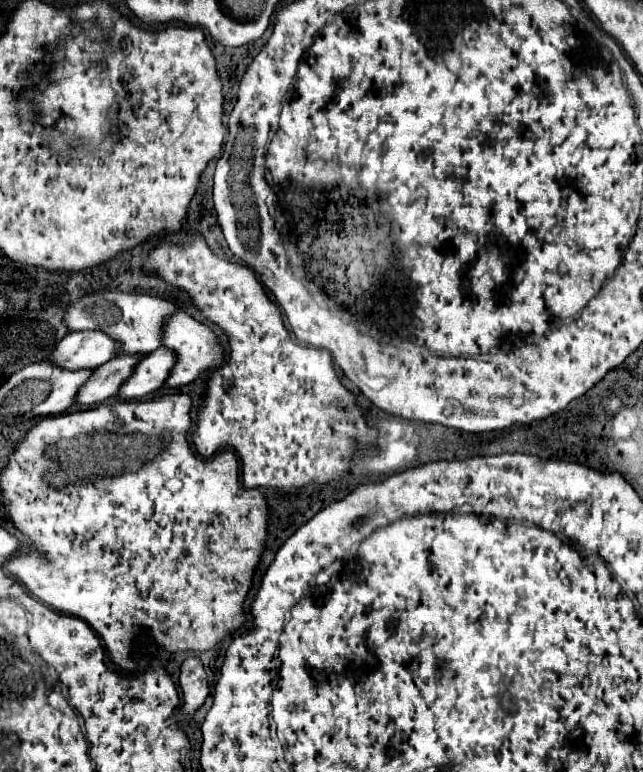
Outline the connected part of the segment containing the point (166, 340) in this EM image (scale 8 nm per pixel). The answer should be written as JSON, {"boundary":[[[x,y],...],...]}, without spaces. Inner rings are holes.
{"boundary":[[[178,310],[174,312],[166,322],[164,322],[164,332],[162,332],[162,346],[164,348],[170,348],[176,356],[176,364],[174,368],[170,370],[170,376],[166,378],[164,386],[168,388],[178,388],[178,386],[184,386],[184,384],[190,384],[192,380],[196,380],[202,372],[206,370],[212,370],[216,366],[220,366],[224,362],[224,354],[222,354],[222,348],[214,336],[214,332],[196,322],[194,318],[190,318],[186,312]]]}

